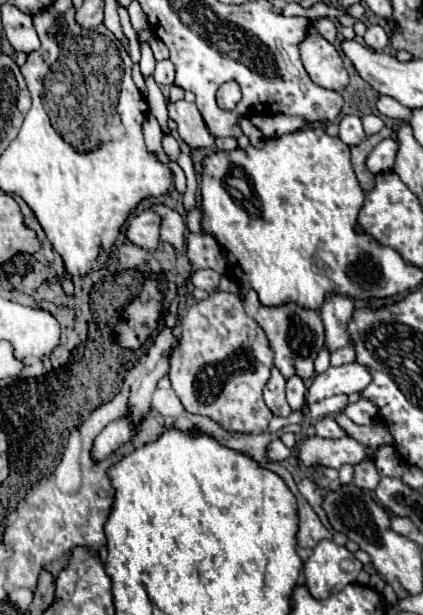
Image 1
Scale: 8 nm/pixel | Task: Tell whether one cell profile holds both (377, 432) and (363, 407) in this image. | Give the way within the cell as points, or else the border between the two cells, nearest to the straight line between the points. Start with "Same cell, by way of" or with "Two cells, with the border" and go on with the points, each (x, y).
Two cells, with the border (344, 412), (356, 425), (361, 426), (366, 426), (375, 423), (379, 419)

